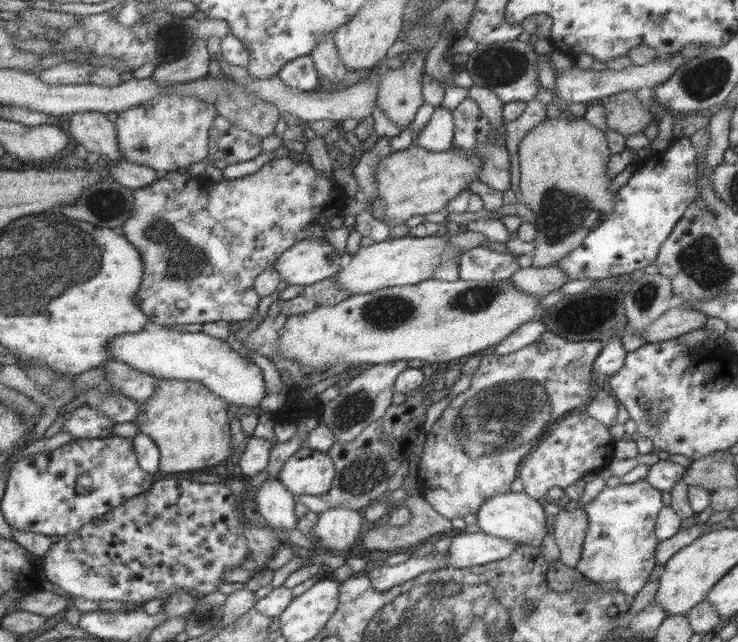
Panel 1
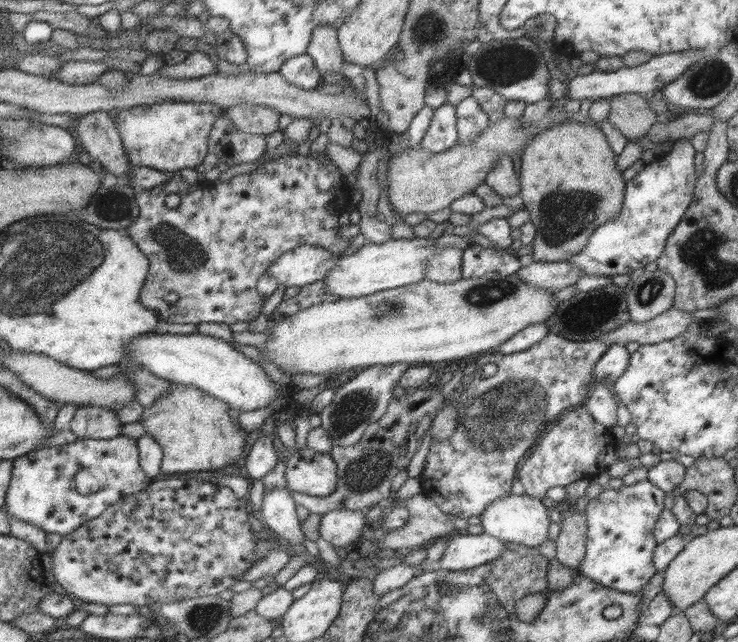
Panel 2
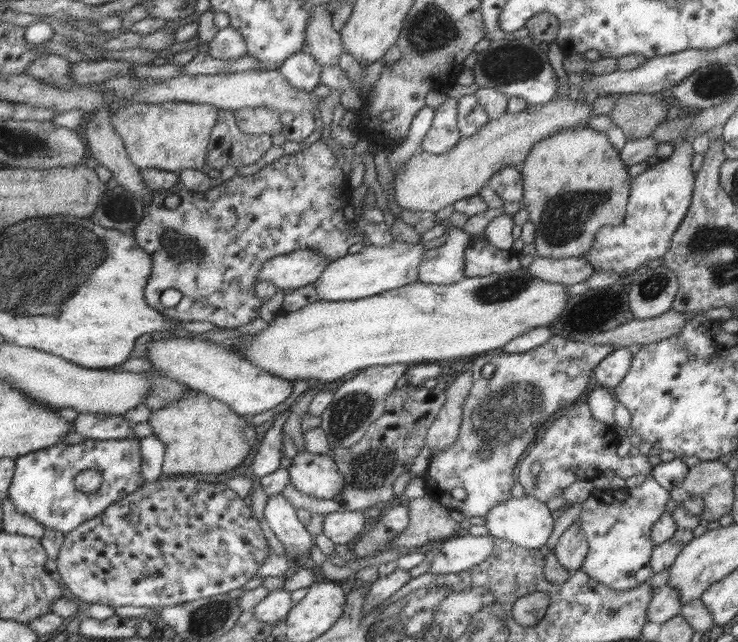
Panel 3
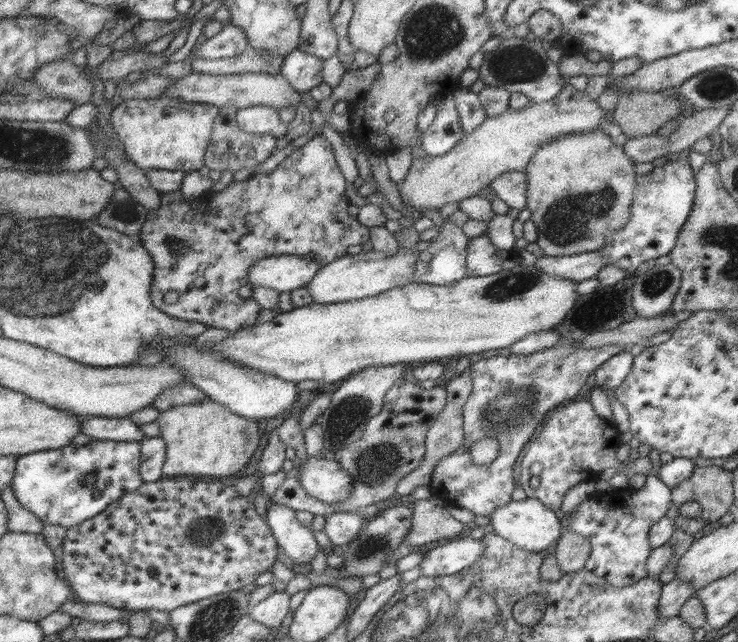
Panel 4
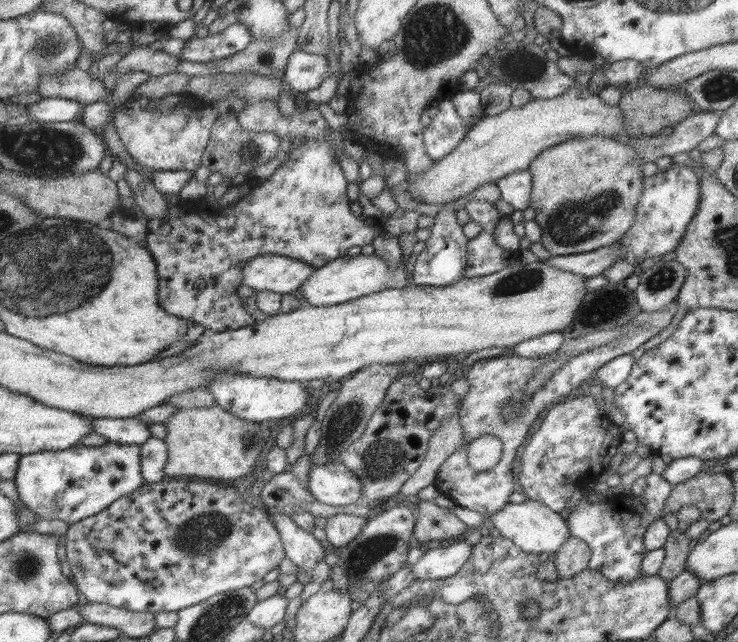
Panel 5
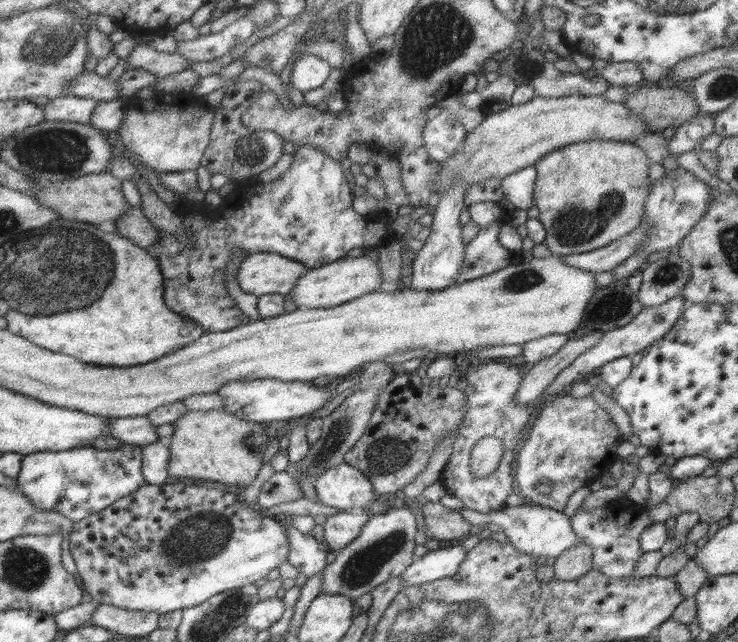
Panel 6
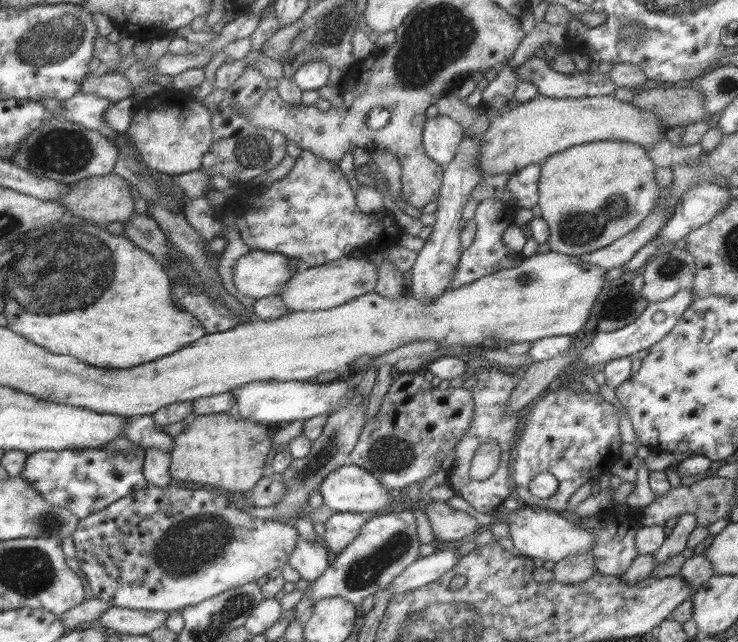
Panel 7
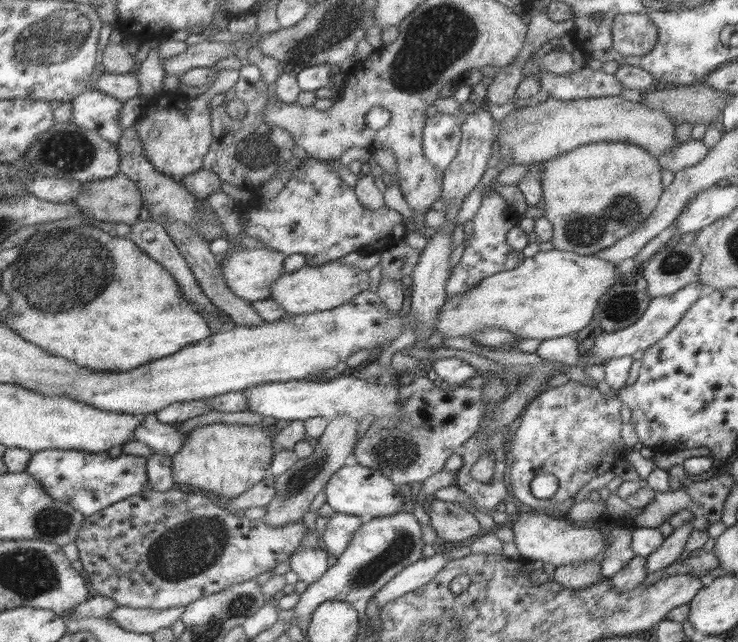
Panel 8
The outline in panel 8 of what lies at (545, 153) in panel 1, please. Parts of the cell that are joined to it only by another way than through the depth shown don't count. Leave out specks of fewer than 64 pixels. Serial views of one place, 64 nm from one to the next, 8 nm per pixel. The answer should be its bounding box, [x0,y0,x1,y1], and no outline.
[540,142,663,255]

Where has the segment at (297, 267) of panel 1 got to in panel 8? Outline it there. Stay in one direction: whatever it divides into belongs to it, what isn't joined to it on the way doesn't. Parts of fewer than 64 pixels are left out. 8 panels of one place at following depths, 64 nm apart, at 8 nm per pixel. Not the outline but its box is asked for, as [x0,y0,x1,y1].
[221,249,283,302]

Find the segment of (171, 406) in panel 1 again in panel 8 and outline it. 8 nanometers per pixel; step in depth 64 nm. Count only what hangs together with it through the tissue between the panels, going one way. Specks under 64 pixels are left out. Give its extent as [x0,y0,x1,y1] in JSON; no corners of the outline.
[171,423,273,500]

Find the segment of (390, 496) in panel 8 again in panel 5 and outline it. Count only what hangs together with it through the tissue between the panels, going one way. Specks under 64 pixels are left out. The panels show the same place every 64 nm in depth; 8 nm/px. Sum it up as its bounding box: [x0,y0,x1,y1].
[307,460,361,506]

